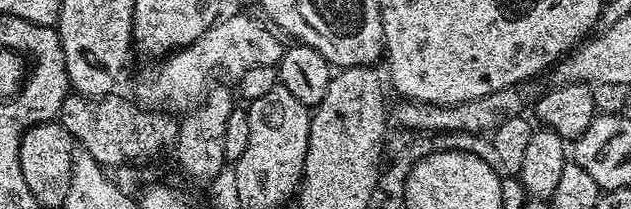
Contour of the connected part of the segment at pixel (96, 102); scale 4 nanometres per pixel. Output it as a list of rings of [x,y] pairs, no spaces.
[[[71,92],[60,108],[58,123],[104,168],[143,164],[161,154],[172,153],[180,128],[178,119],[166,111],[145,109],[130,97],[127,99],[117,95],[88,97]]]

